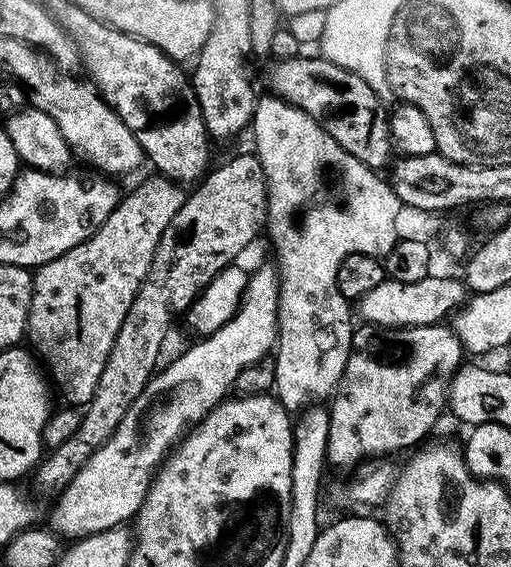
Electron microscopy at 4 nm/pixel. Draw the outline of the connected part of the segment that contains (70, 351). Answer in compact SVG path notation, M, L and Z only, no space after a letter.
M165 176L153 177L144 179L127 198L125 195L112 212L112 216L108 216L108 220L104 220L104 224L91 238L76 244L76 248L68 248L68 252L56 256L56 260L48 260L33 271L32 300L30 301L30 311L26 317L25 337L28 339L28 342L30 338L31 344L29 343L29 345L32 347L33 353L43 363L46 361L50 365L51 375L49 374L49 377L52 379L52 382L52 377L54 377L55 383L53 382L53 385L56 387L56 390L56 385L58 385L59 392L70 402L85 404L92 400L92 392L96 392L96 384L100 381L100 372L104 372L104 364L108 360L108 352L112 352L112 340L116 340L116 332L120 332L120 324L124 324L124 316L128 316L128 308L132 308L132 300L136 300L136 292L140 288L140 284L146 279L146 273L152 264L152 256L156 252L156 244L160 244L160 236L164 232L164 228L168 228L168 224L172 224L172 216L176 216L176 212L180 212L180 208L186 202L187 191L179 183L171 182Z

